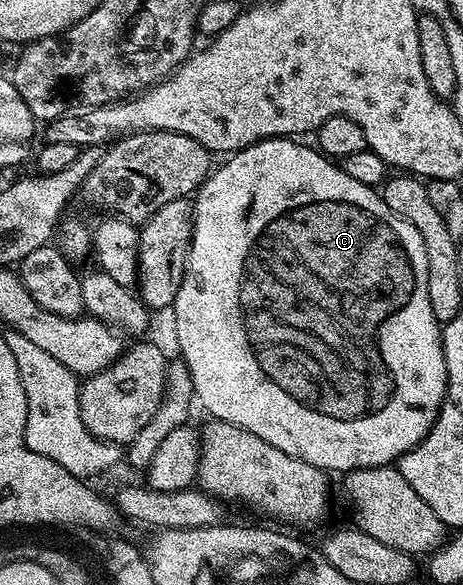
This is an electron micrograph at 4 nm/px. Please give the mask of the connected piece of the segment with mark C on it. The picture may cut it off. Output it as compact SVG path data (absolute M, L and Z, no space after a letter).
M290 136L265 138L263 142L257 142L255 146L249 146L229 155L223 161L226 163L219 170L217 167L198 187L196 197L193 199L194 231L190 241L190 255L186 261L186 271L182 277L180 292L172 307L174 334L178 337L178 350L182 353L179 355L192 376L197 405L202 405L210 413L211 419L244 428L248 432L252 432L252 436L260 436L260 440L272 444L272 448L280 448L280 452L304 460L308 464L327 472L333 472L333 470L349 472L388 466L397 463L398 459L403 458L412 448L416 448L416 444L420 444L420 440L424 440L424 436L428 436L428 432L438 415L438 409L442 407L442 401L446 395L446 361L442 347L442 326L436 320L436 316L432 316L432 304L428 304L428 252L424 252L424 240L420 240L420 232L416 232L416 228L412 224L408 224L408 220L396 216L396 212L392 212L392 208L388 208L388 204L384 204L381 193L375 187L360 184L360 180L352 180L352 176L348 176L348 172L344 172L341 165L335 164L327 158L321 150L313 145L310 145L311 147L301 146L298 142L301 141Z

